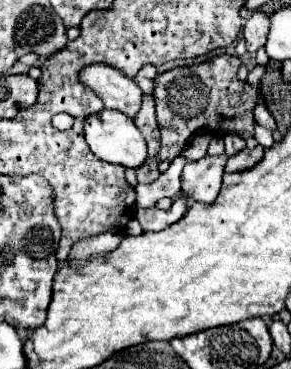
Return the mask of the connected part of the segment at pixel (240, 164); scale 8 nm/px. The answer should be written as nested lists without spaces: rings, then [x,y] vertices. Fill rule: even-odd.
[[[257,144],[253,150],[243,148],[241,152],[229,156],[227,166],[225,166],[225,172],[241,172],[241,170],[253,168],[253,166],[263,158],[263,152],[265,152],[265,148],[259,146],[259,144]]]

